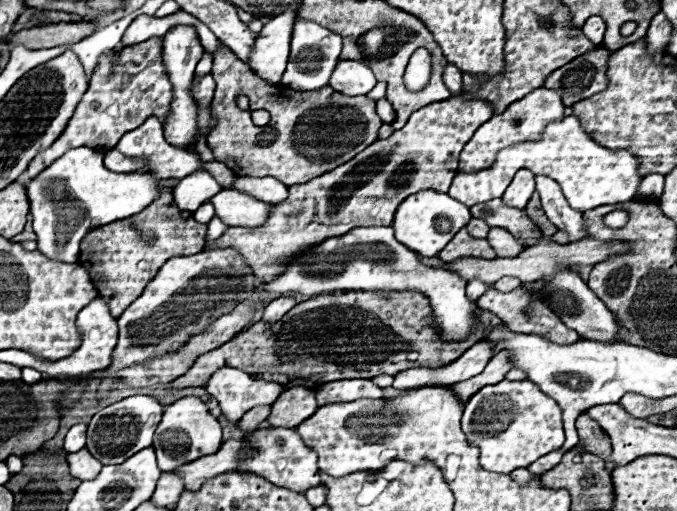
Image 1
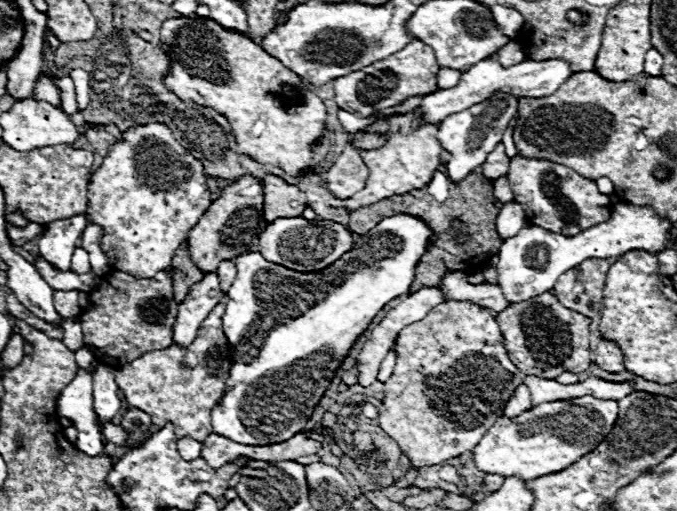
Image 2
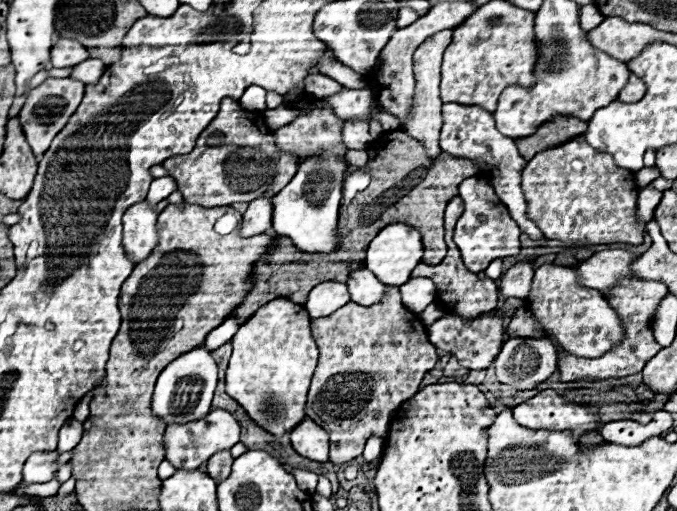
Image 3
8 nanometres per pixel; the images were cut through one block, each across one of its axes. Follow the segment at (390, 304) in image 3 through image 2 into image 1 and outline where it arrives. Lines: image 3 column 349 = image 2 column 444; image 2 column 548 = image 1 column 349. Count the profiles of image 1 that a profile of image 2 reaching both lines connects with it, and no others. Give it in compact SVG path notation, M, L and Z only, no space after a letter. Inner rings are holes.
M352 378L352 380L334 380L316 390L318 406L334 404L334 402L352 402L360 398L384 398L382 388L374 386L370 380Z

